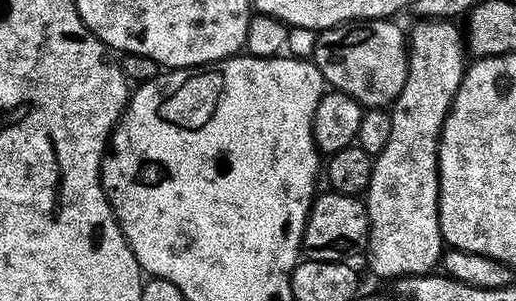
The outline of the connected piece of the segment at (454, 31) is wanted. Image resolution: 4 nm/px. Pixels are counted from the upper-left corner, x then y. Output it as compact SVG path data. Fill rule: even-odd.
M420 20L418 24L419 26L409 33L407 82L390 110L393 131L389 135L389 147L385 147L380 157L374 158L371 181L365 192L367 219L371 224L365 258L367 257L371 264L372 271L377 276L384 277L388 283L396 282L400 277L425 277L440 268L445 242L439 222L439 140L443 134L443 125L451 113L451 104L455 102L455 96L463 82L463 75L469 68L465 43L458 24L425 20Z

